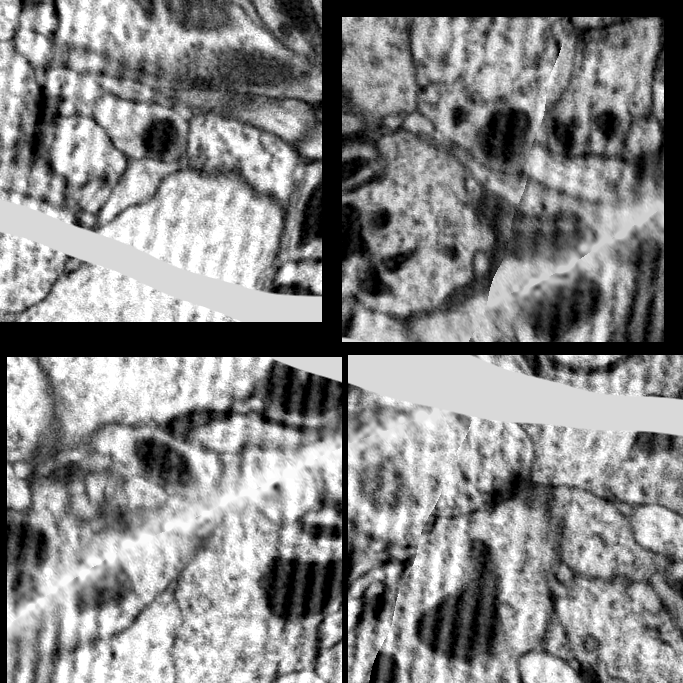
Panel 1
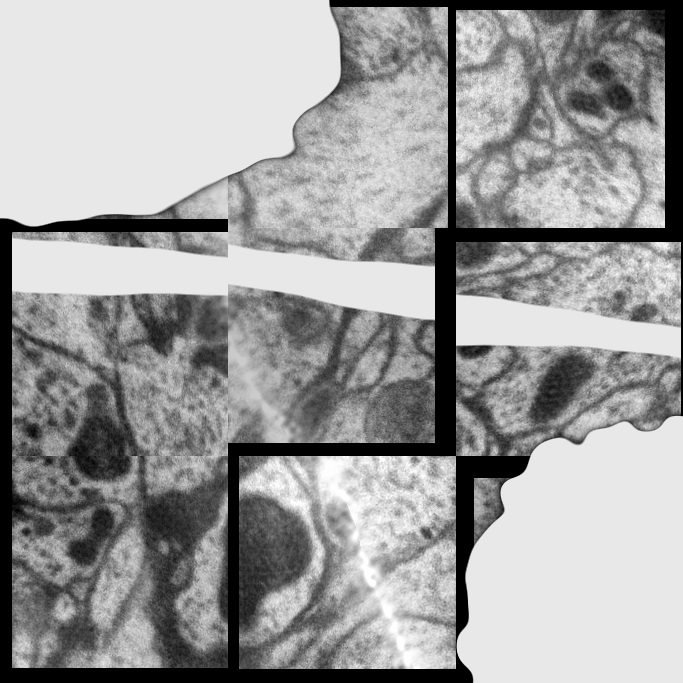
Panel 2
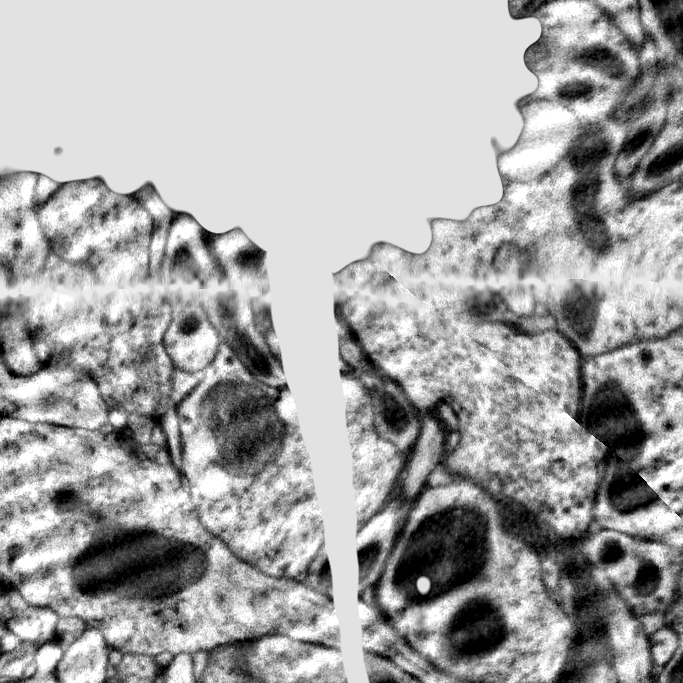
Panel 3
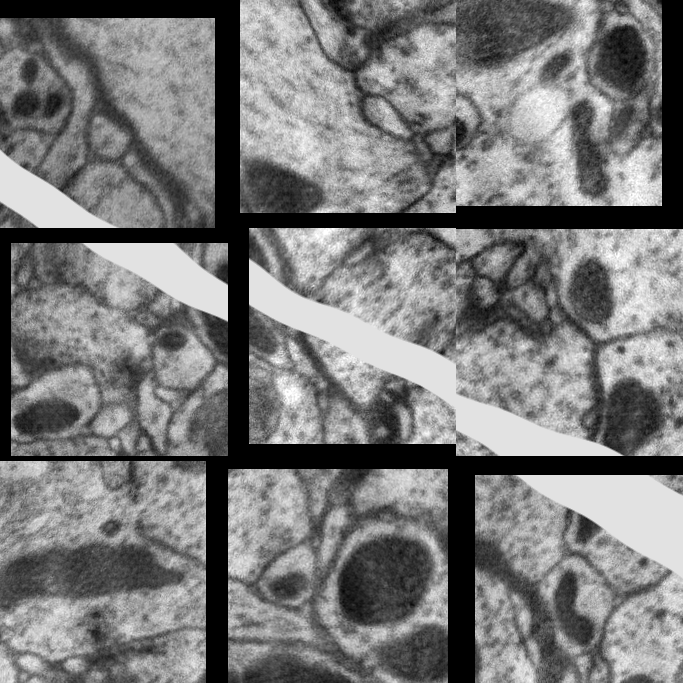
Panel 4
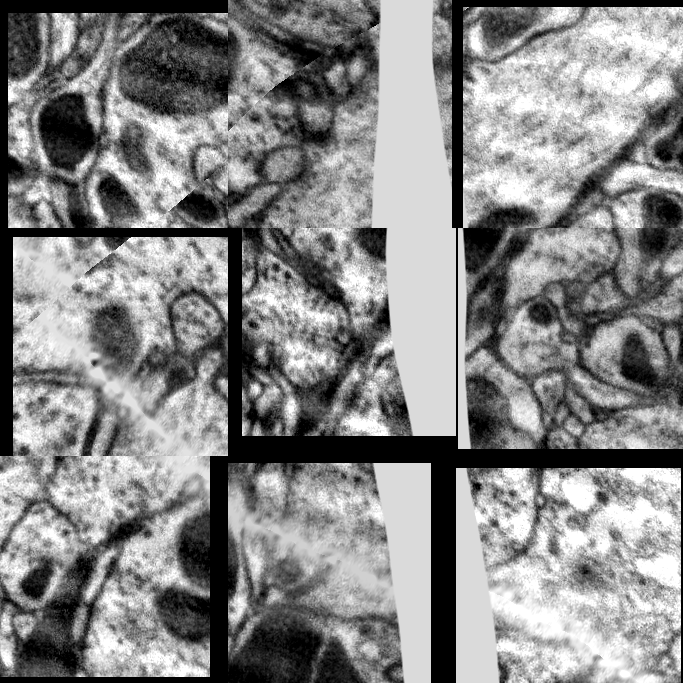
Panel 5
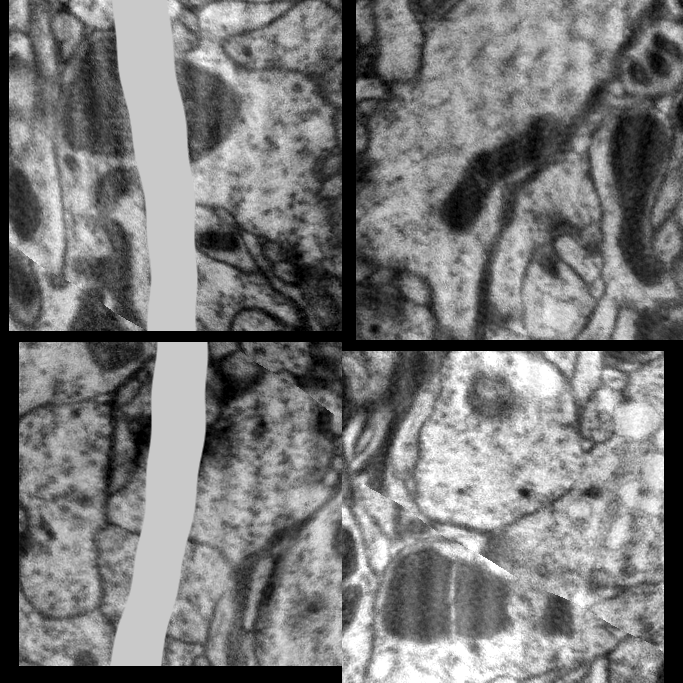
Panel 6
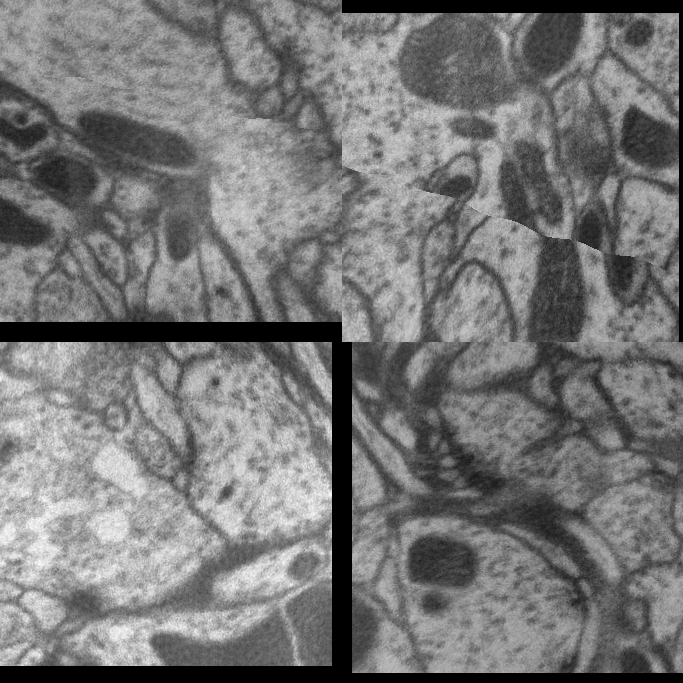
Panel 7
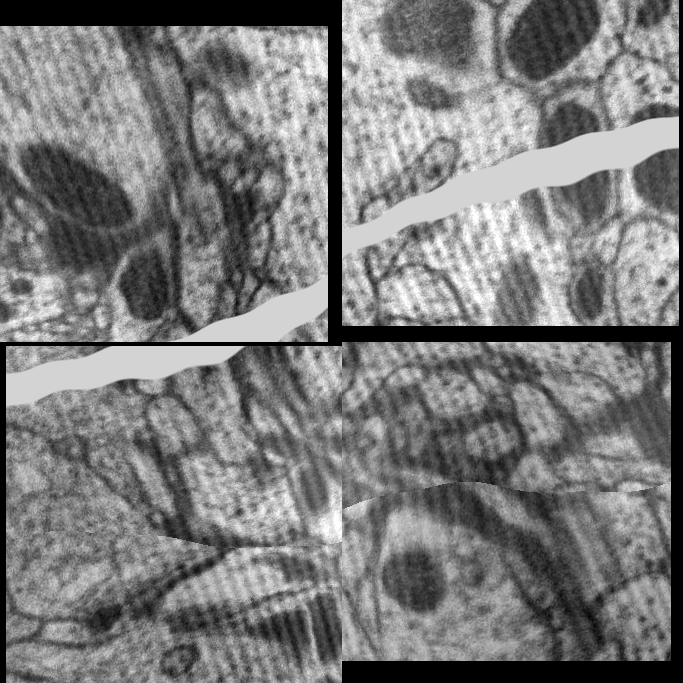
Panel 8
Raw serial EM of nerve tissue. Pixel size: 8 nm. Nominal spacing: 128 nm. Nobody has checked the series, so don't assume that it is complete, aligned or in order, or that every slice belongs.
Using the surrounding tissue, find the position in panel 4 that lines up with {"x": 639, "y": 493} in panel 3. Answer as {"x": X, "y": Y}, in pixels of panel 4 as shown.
{"x": 630, "y": 448}

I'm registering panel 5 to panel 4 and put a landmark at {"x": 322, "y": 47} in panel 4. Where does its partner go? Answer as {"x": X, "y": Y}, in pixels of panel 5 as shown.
{"x": 330, "y": 110}

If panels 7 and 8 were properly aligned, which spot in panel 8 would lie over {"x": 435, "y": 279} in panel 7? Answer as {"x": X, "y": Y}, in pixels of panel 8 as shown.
{"x": 388, "y": 271}

